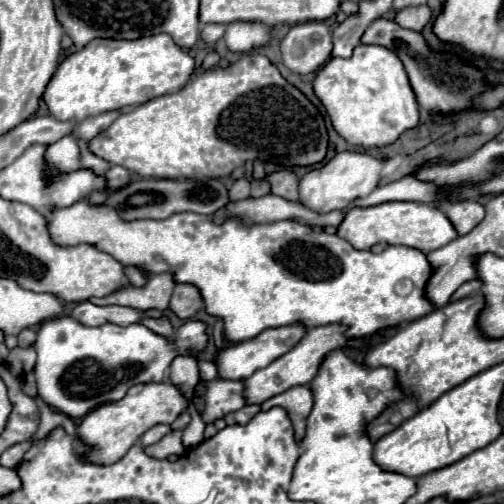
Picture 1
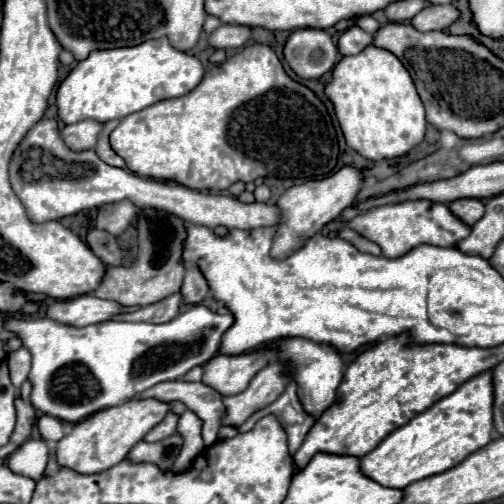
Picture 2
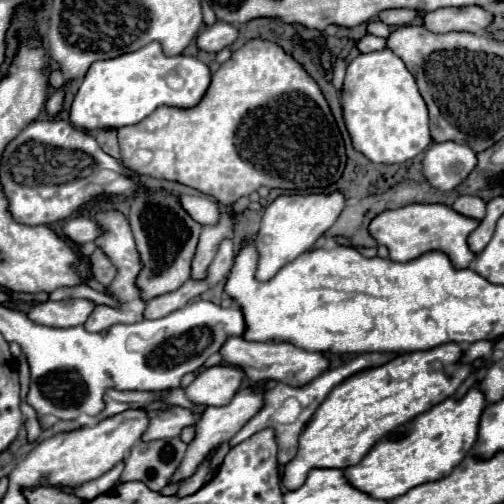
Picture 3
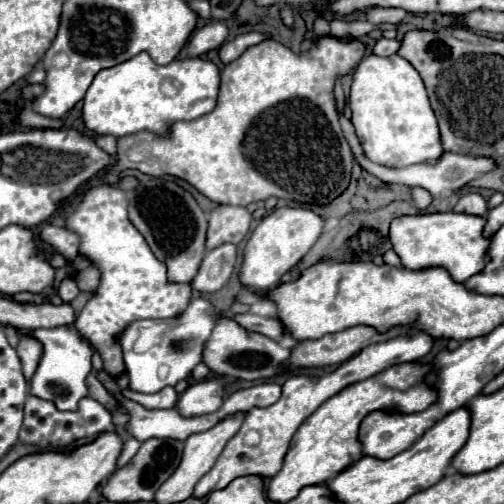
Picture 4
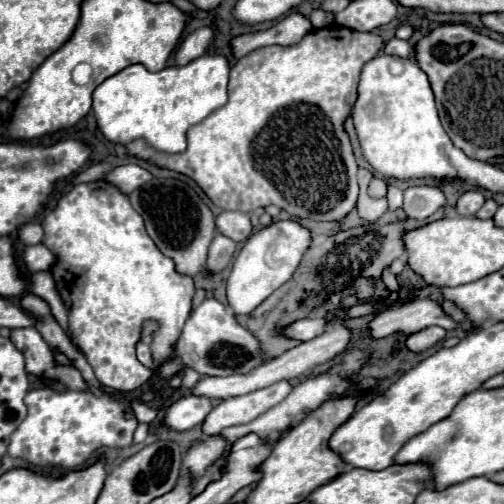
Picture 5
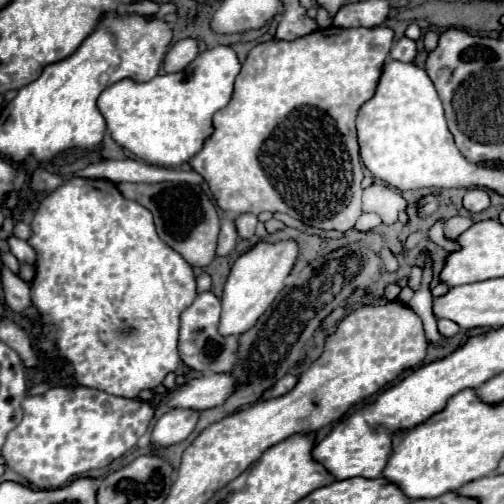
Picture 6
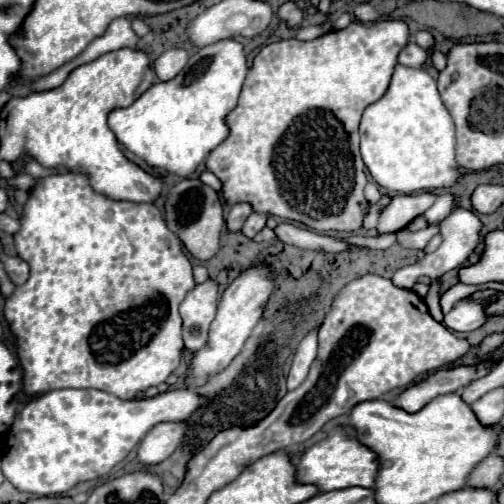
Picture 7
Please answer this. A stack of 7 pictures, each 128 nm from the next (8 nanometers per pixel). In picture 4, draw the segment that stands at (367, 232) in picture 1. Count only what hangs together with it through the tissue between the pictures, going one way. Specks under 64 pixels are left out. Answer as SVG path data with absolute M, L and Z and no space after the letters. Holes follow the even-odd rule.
M434 212L434 214L414 214L414 216L398 216L390 224L390 240L394 252L400 256L402 266L408 270L422 270L428 266L442 266L450 272L450 276L456 282L466 282L472 274L480 272L484 264L488 262L488 244L490 240L482 236L486 220L482 216L470 216L470 214L458 214L458 212Z

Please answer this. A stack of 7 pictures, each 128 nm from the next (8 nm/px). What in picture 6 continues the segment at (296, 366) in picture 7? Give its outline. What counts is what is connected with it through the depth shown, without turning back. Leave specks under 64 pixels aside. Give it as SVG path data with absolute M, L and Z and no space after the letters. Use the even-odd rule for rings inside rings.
M286 374L284 378L280 378L278 382L276 382L276 388L272 388L272 392L268 392L268 396L264 396L264 400L268 400L268 398L276 398L276 396L284 396L286 392L290 392L294 386L296 386L296 376L292 376L292 374Z

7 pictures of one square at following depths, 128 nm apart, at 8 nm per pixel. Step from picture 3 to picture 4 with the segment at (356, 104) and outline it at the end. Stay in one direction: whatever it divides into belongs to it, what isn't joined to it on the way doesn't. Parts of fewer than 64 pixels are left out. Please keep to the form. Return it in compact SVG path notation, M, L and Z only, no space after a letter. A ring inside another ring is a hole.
M370 54L356 66L350 88L350 110L350 120L364 152L376 164L404 168L438 158L444 152L424 82L410 62L398 54L386 58Z

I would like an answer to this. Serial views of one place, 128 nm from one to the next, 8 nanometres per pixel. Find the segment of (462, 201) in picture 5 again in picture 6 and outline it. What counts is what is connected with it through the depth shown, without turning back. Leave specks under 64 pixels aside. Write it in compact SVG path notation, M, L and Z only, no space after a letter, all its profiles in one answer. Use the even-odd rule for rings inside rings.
M472 188L472 190L468 190L466 192L466 196L464 196L464 208L468 210L468 212L482 212L482 210L486 210L490 206L490 198L488 198L488 192L486 190L482 190L482 188Z

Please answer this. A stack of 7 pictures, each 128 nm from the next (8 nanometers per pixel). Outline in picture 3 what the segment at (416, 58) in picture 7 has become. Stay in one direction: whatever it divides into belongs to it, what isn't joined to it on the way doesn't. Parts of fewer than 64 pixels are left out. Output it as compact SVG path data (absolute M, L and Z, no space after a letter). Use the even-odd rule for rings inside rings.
M366 34L364 38L358 40L356 48L358 48L360 52L372 52L372 50L382 50L384 44L386 44L384 38L378 38L378 36L370 36L370 34Z

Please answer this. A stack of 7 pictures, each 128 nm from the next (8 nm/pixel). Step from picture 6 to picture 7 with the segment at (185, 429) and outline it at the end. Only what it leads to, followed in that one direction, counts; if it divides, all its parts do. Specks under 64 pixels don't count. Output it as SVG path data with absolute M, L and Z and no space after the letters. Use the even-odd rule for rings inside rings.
M160 422L140 442L138 458L142 464L158 464L166 460L184 438L184 422Z

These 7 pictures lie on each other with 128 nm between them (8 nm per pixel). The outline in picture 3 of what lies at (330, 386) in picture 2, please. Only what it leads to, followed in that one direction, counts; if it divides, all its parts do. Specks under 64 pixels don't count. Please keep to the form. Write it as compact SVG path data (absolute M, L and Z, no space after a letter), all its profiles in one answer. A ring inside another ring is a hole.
M240 336L228 338L220 348L226 364L238 366L246 372L252 382L276 380L290 386L304 386L312 382L316 376L324 374L330 366L330 360L322 352L304 352L304 348L296 348L294 344L276 344L276 342L246 342Z

